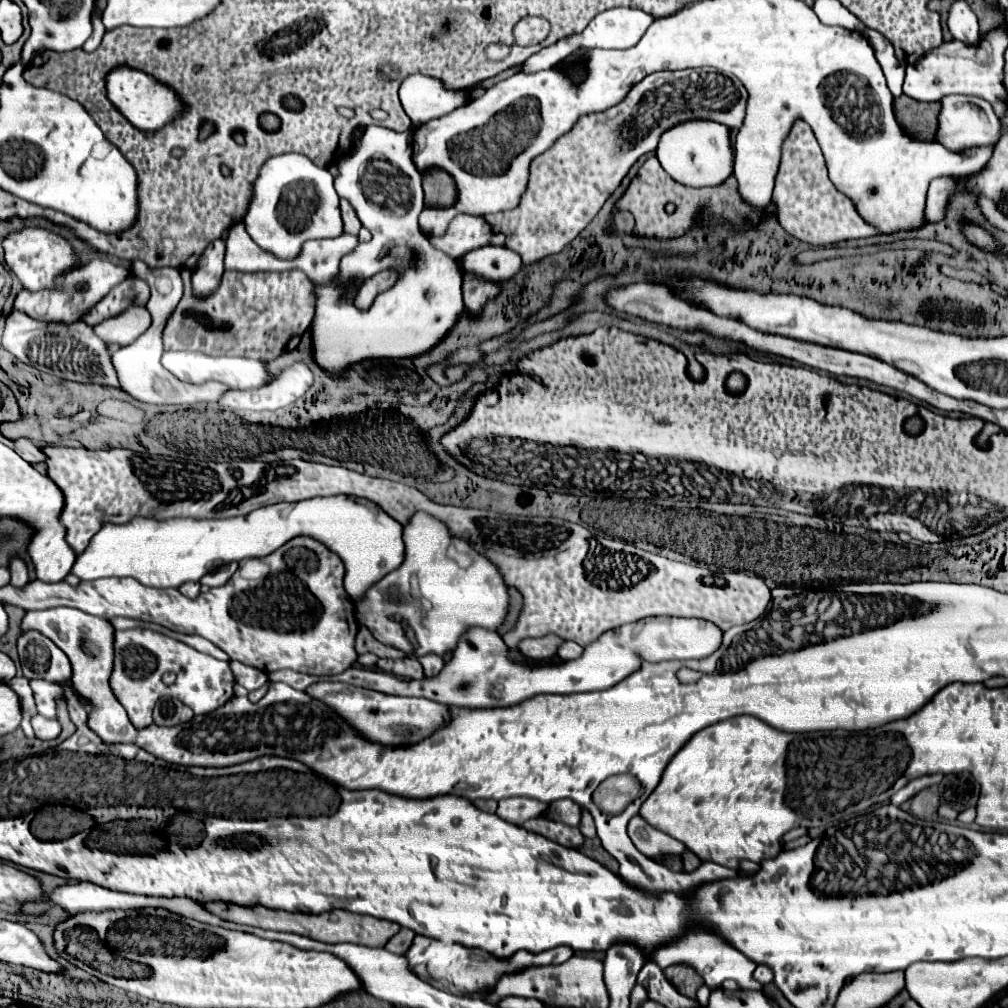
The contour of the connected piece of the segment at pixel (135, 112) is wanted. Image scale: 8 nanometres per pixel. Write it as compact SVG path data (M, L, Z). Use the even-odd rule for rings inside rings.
M118 65L106 75L106 95L118 107L118 111L140 131L160 131L172 121L180 119L182 113L186 113L186 103L170 85L162 85L162 81L156 77L128 65Z

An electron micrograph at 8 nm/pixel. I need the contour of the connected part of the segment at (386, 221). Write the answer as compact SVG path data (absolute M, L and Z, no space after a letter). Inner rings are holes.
M366 127L356 151L344 157L340 163L340 175L334 181L334 187L340 197L348 199L354 207L358 219L372 233L372 241L368 245L360 245L354 253L348 253L340 261L340 277L332 281L332 285L314 285L316 289L316 313L310 325L312 335L312 355L314 361L334 379L342 379L344 373L362 361L372 359L414 359L430 353L436 345L440 345L448 333L452 333L456 321L464 313L462 303L462 269L456 259L448 257L444 251L438 251L430 245L428 237L422 235L418 227L418 215L424 209L424 193L422 193L422 173L416 169L412 161L412 131L396 133L386 127ZM382 269L400 271L400 279L396 285L376 297L368 311L360 311L352 305L354 295L358 291L358 283L380 273Z

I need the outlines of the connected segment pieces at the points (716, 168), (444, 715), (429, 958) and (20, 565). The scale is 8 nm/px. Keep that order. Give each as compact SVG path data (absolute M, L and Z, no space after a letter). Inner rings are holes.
M682 121L668 129L656 147L656 157L662 169L678 183L686 187L720 185L732 175L734 147L730 141L730 127L716 121Z
M320 681L316 685L310 685L306 689L310 697L316 697L324 705L328 705L334 713L338 713L344 721L360 733L360 737L368 737L372 743L382 745L414 745L418 741L428 739L436 729L444 727L450 721L450 709L446 705L422 699L422 697L400 697L400 695L386 695L372 689L356 689L356 685L344 685L344 683L330 683Z
M416 935L404 957L408 959L410 969L426 983L434 985L436 989L454 993L454 995L470 995L470 993L482 993L490 991L496 987L496 981L502 977L502 973L518 973L518 969L528 969L528 967L538 967L538 965L556 965L564 963L572 957L572 949L568 947L556 947L548 949L544 953L528 953L528 951L516 951L508 959L498 959L492 957L486 951L474 951L458 943L444 943L438 939L430 939L424 935Z
M20 557L10 559L10 573L12 573L12 585L24 587L28 583L28 567L26 561Z

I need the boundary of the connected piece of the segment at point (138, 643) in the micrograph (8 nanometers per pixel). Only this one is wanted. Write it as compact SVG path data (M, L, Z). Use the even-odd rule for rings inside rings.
M126 629L114 635L114 667L108 679L112 693L116 693L120 705L124 705L134 727L148 727L152 707L160 695L176 695L196 715L208 715L234 697L234 675L228 661L218 661L212 655L200 653L182 641L150 629ZM176 673L174 685L164 685L162 675Z

